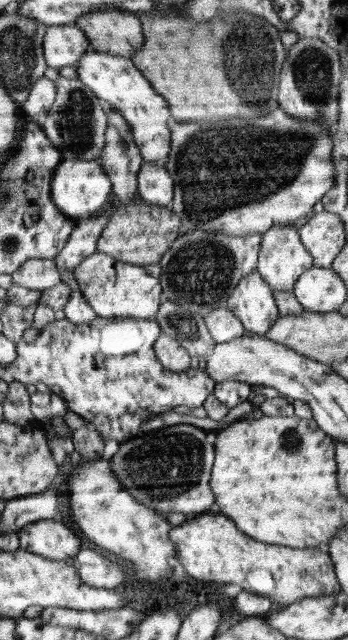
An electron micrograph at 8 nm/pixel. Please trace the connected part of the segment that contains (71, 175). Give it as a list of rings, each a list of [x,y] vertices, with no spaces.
[[[61,160],[53,173],[51,196],[62,214],[78,222],[98,214],[113,200],[113,183],[97,160]]]

